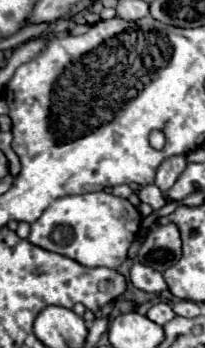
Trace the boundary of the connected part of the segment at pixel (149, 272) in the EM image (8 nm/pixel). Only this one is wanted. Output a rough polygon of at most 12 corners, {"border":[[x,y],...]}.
{"border":[[138,263],[130,269],[134,287],[152,295],[168,289],[162,273]]}

